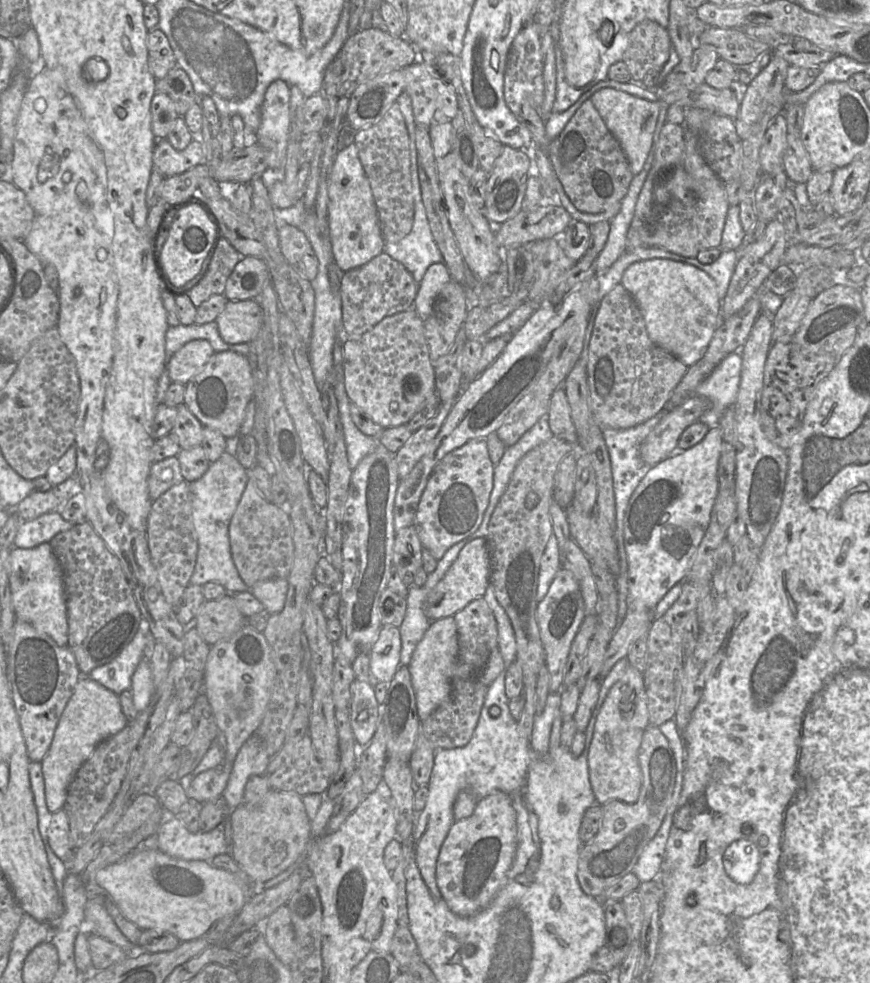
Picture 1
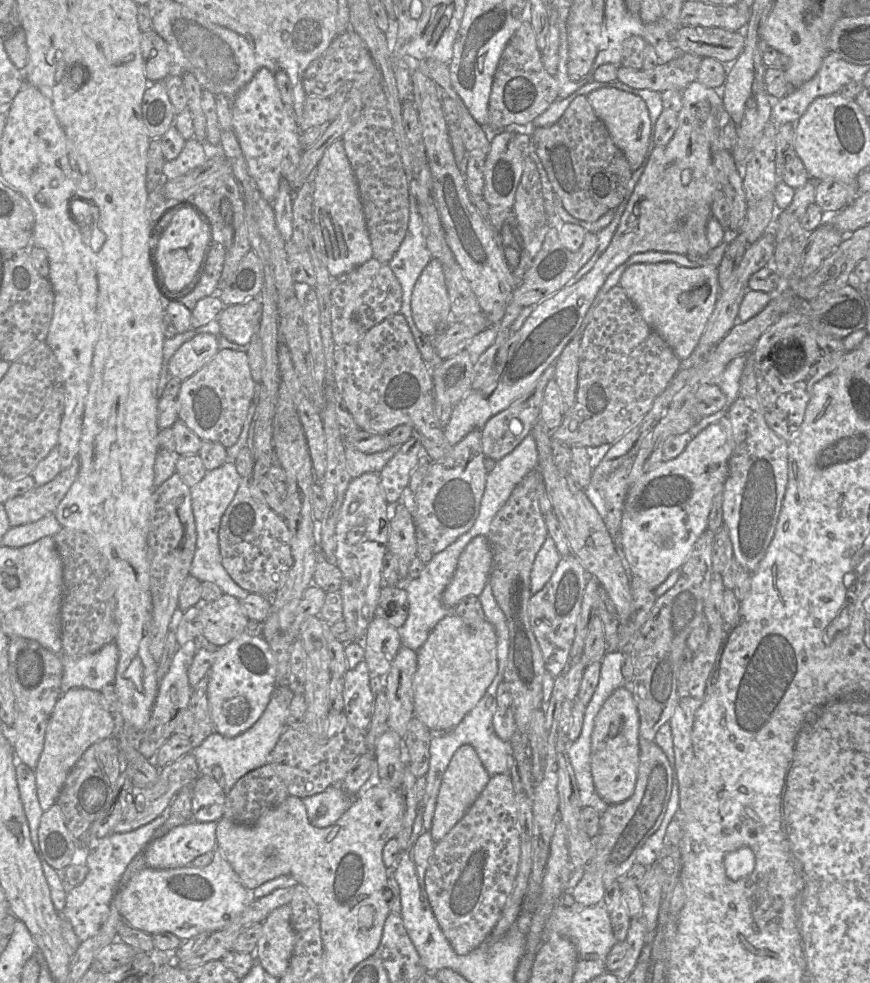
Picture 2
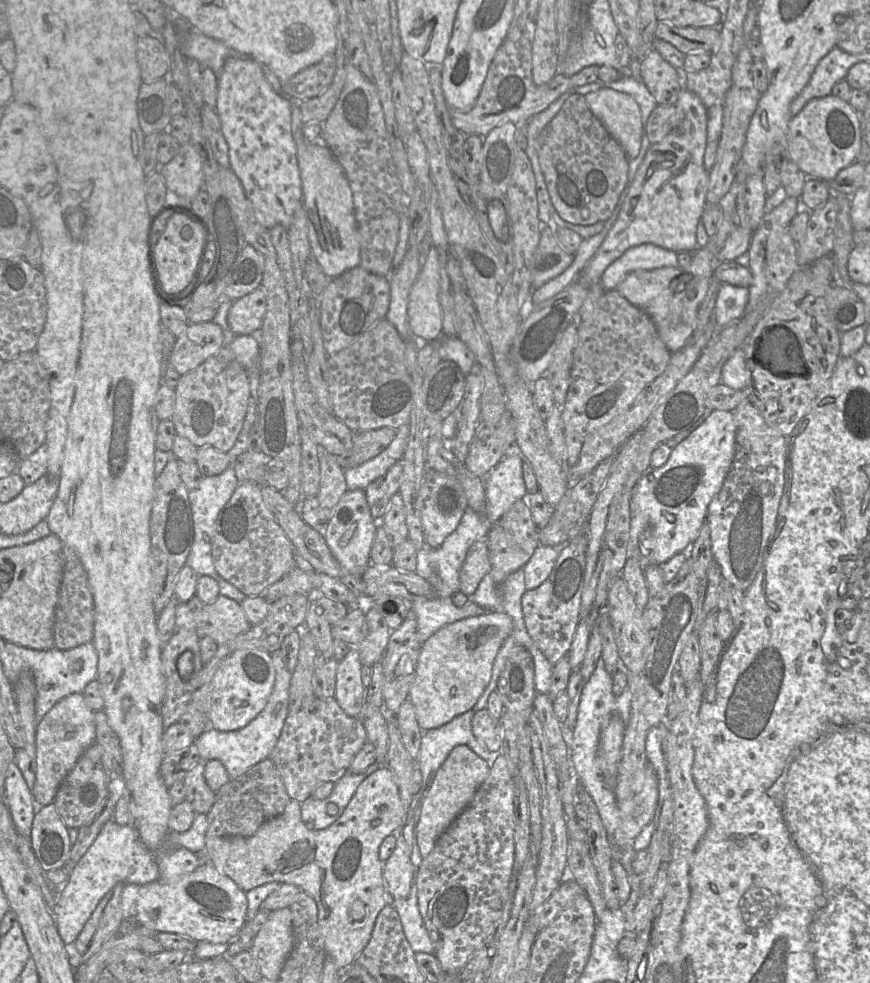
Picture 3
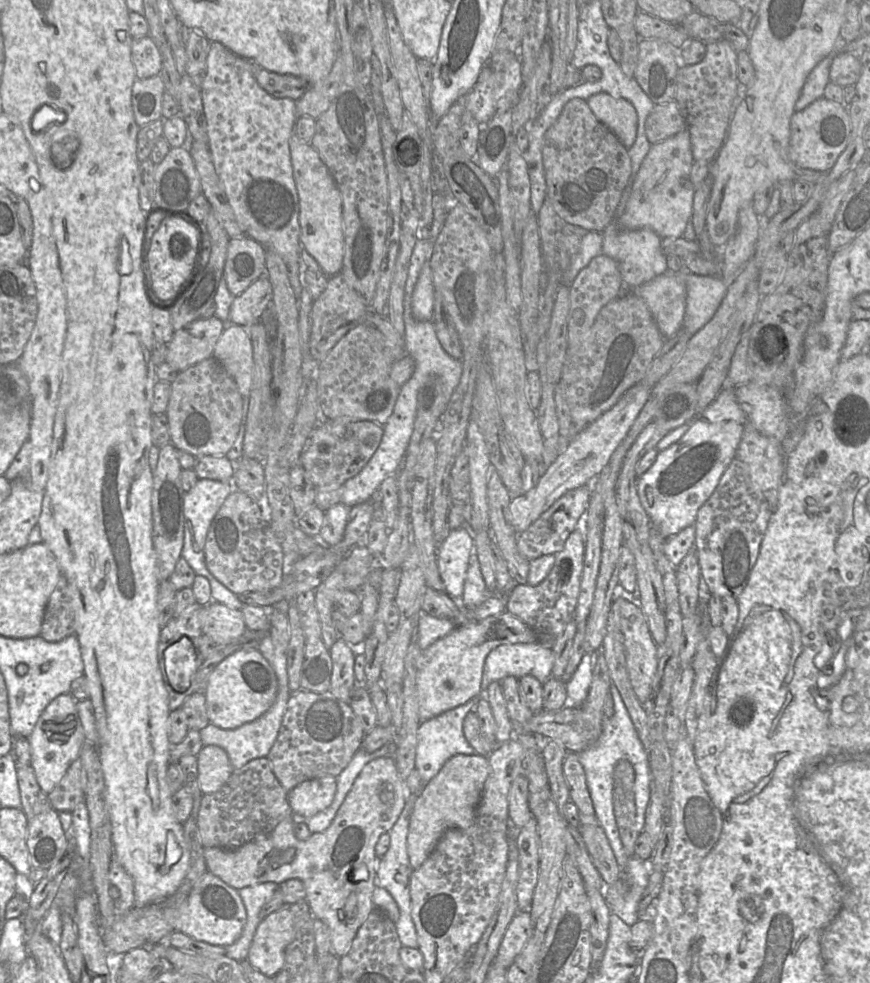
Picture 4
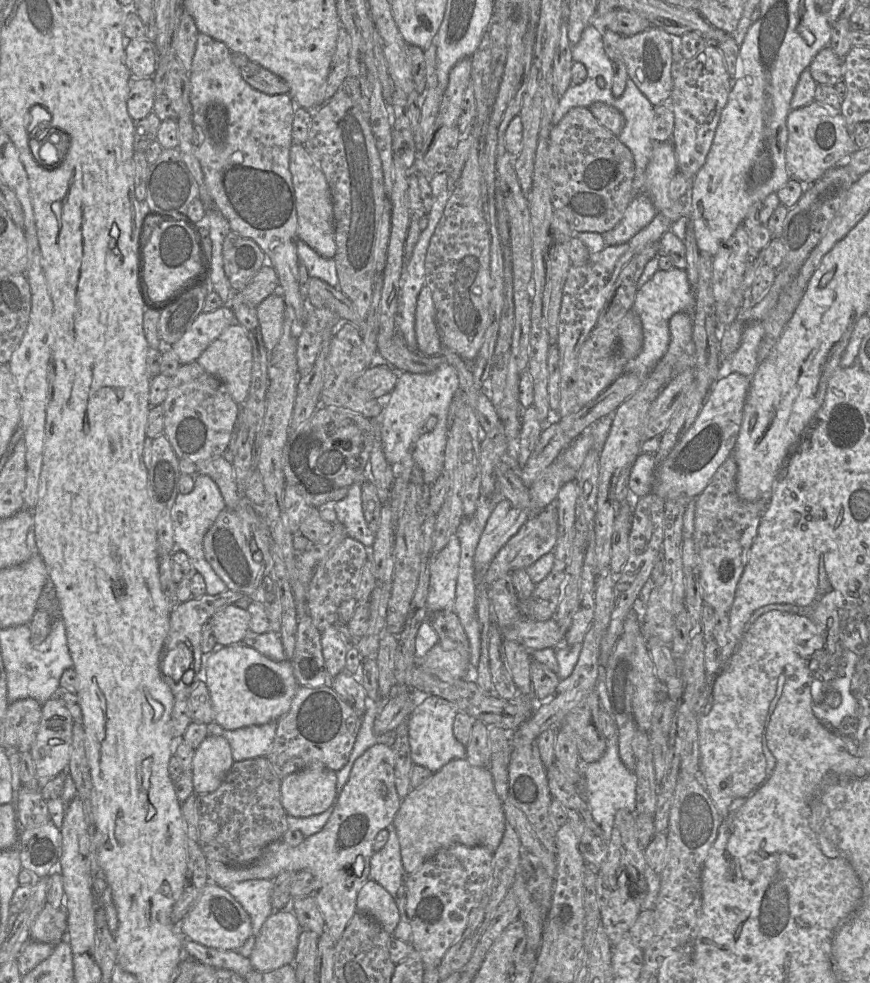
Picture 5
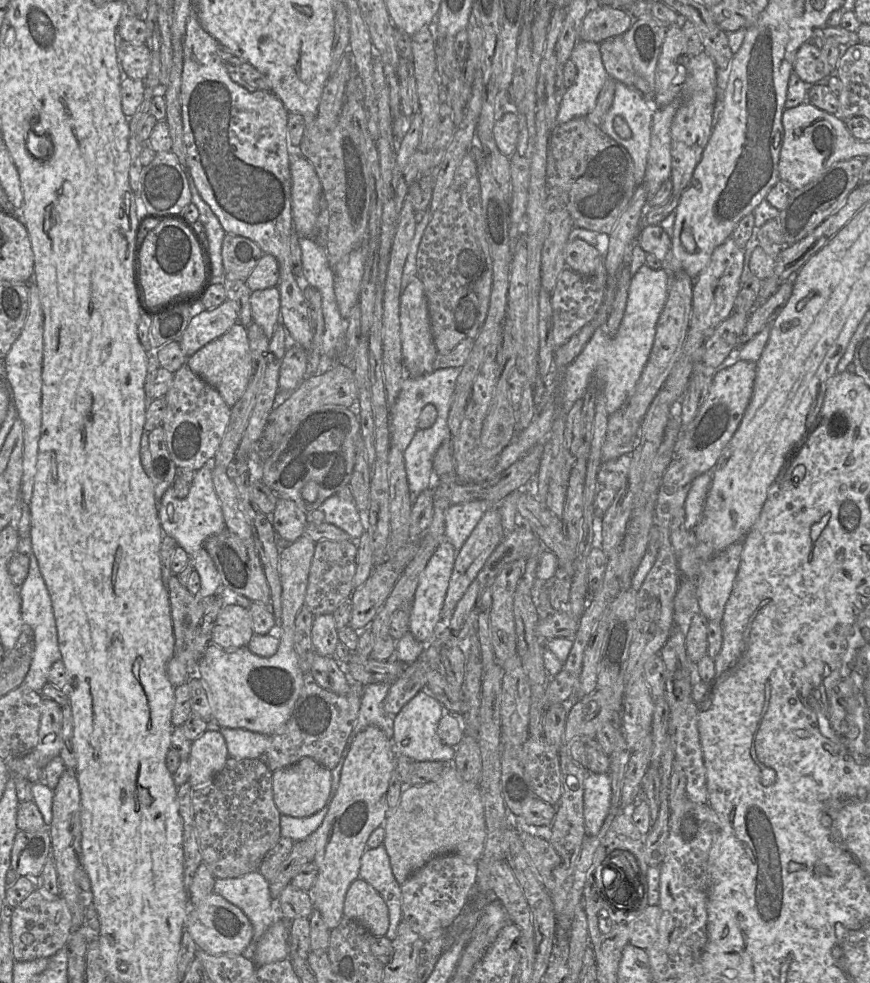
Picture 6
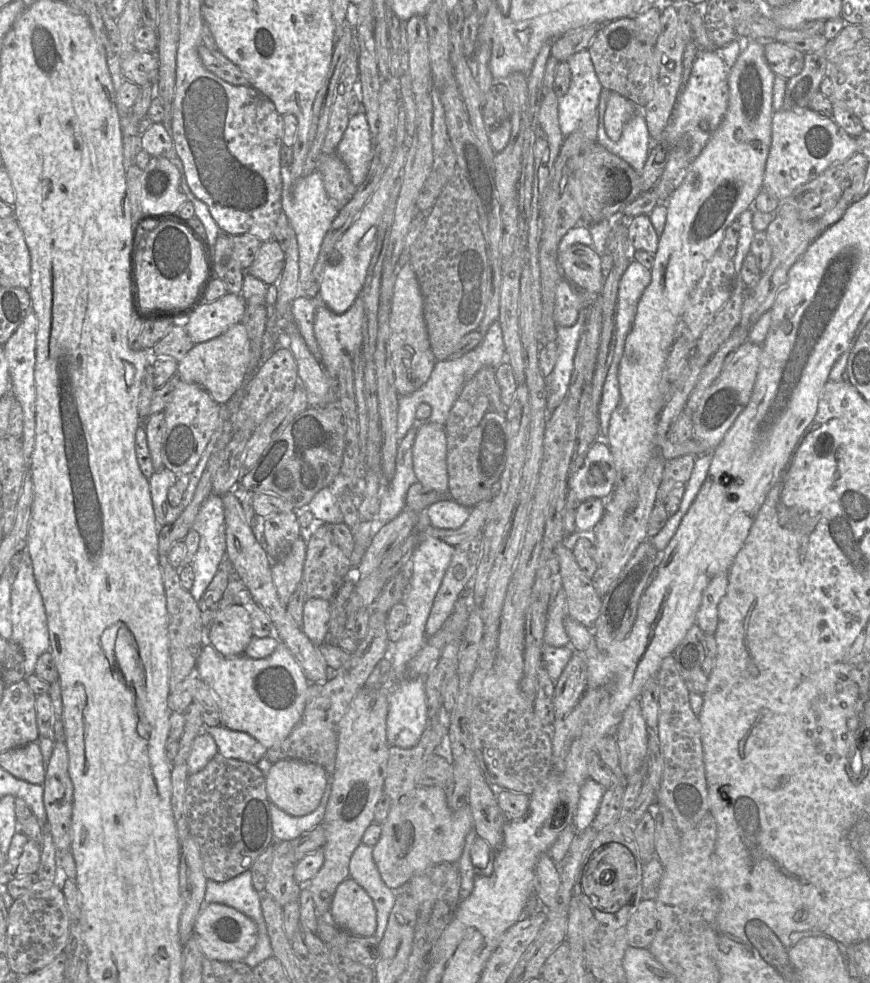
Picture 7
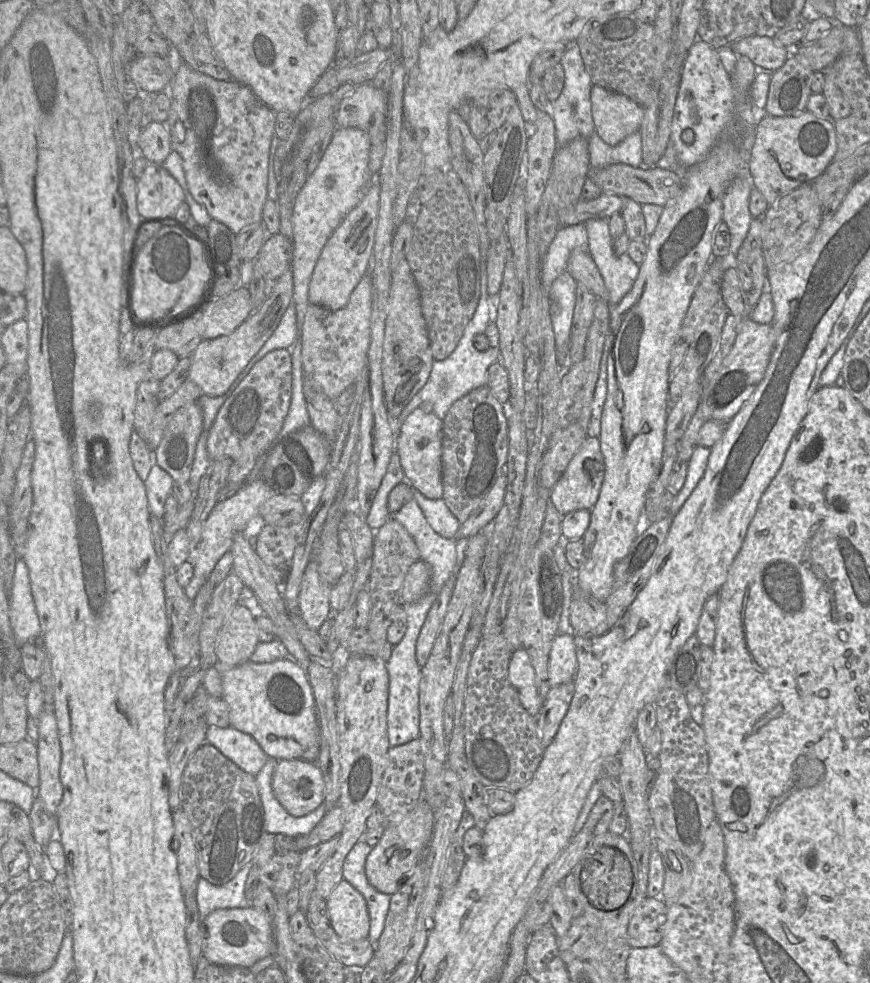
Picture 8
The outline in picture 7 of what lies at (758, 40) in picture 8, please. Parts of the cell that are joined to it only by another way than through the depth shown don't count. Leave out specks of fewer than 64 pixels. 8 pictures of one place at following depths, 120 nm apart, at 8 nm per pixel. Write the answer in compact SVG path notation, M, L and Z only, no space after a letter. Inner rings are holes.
M766 43L764 53L770 69L776 76L789 79L803 69L805 54L786 44Z

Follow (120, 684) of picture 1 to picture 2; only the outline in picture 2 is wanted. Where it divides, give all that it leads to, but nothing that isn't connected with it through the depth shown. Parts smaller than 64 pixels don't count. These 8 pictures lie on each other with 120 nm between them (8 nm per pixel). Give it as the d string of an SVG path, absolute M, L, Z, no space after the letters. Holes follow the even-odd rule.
M114 642L99 651L80 657L62 656L63 675L61 692L72 688L88 688L100 691L106 684L113 684L119 658Z

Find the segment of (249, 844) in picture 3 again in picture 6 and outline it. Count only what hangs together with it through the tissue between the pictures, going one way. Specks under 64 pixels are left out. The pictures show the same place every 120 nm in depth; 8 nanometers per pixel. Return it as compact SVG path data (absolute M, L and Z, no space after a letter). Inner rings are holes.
M370 725L353 738L344 760L340 782L335 796L330 803L327 815L318 829L308 838L315 849L313 862L318 867L318 875L310 893L314 907L317 908L329 930L336 928L342 921L344 900L352 882L359 878L360 861L367 847L370 834L389 816L387 792L389 782L396 768L396 757L392 740L377 726Z

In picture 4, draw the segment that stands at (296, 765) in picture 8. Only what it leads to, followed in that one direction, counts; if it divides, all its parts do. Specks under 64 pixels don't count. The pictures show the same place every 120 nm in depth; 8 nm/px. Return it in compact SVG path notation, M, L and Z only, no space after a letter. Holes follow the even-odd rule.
M323 776L301 782L287 794L293 813L312 817L331 805L337 791L337 777Z

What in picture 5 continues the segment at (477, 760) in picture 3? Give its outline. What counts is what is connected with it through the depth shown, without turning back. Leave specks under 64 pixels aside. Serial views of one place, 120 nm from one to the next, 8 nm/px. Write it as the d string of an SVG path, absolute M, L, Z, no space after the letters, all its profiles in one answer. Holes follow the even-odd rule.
M465 758L448 762L421 787L411 789L392 825L397 832L403 868L410 875L439 850L454 844L481 846L494 853L503 838L506 817L490 770L473 766Z

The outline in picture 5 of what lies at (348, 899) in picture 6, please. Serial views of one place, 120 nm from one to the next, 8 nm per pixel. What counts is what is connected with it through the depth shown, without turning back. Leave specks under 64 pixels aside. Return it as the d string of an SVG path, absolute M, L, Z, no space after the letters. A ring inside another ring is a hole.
M368 880L359 890L356 908L357 912L377 921L389 934L394 932L400 919L398 907L392 895L373 880Z

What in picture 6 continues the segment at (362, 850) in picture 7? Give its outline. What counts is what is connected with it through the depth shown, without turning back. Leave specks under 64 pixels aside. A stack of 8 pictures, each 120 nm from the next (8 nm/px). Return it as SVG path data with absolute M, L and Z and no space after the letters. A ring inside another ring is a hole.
M383 845L364 851L360 861L359 879L370 884L384 899L389 911L389 928L385 937L393 941L398 925L403 920L401 885L393 875L390 859Z

